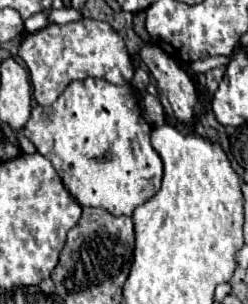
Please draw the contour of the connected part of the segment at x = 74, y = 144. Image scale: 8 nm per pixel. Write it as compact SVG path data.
M99 78L69 82L55 104L33 108L23 134L53 164L65 188L81 206L103 208L113 216L131 216L141 202L149 200L161 188L163 162L151 146L149 122L143 118L139 96L131 84L115 86Z

